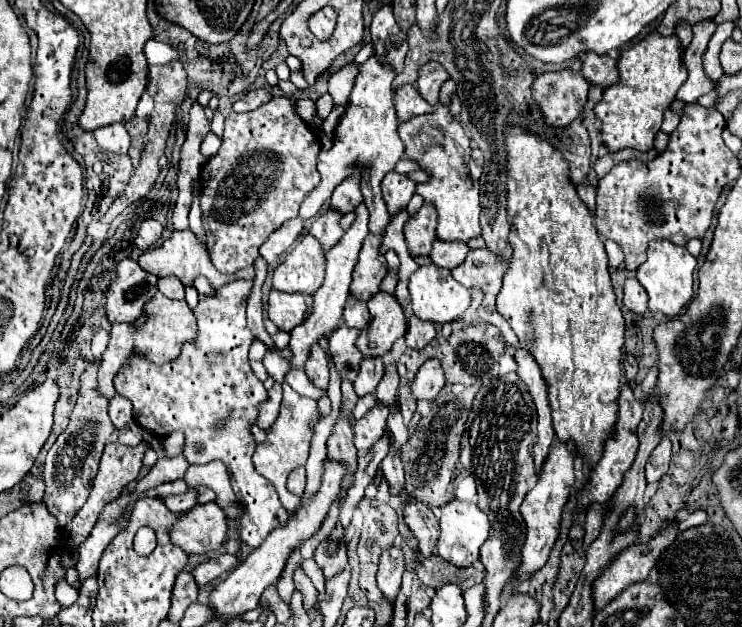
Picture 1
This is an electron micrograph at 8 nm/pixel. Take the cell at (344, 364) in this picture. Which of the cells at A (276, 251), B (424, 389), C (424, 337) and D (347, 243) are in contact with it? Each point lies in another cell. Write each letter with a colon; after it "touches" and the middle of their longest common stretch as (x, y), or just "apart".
A: apart
B: apart
C: apart
D: touches (336, 327)

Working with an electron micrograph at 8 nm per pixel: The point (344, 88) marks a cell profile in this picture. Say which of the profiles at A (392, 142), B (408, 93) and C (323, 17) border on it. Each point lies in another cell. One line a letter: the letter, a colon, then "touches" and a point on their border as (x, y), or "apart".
A: touches (353, 85)
B: apart
C: apart

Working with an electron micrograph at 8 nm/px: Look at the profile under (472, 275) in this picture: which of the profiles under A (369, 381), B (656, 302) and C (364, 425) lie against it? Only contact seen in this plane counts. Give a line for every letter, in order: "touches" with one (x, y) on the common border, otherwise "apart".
A: apart
B: apart
C: apart

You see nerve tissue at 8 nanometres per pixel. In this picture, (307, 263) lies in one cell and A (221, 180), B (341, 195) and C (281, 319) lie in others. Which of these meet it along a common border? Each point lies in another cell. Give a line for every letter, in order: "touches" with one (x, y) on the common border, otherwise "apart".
A: apart
B: apart
C: touches (291, 292)

